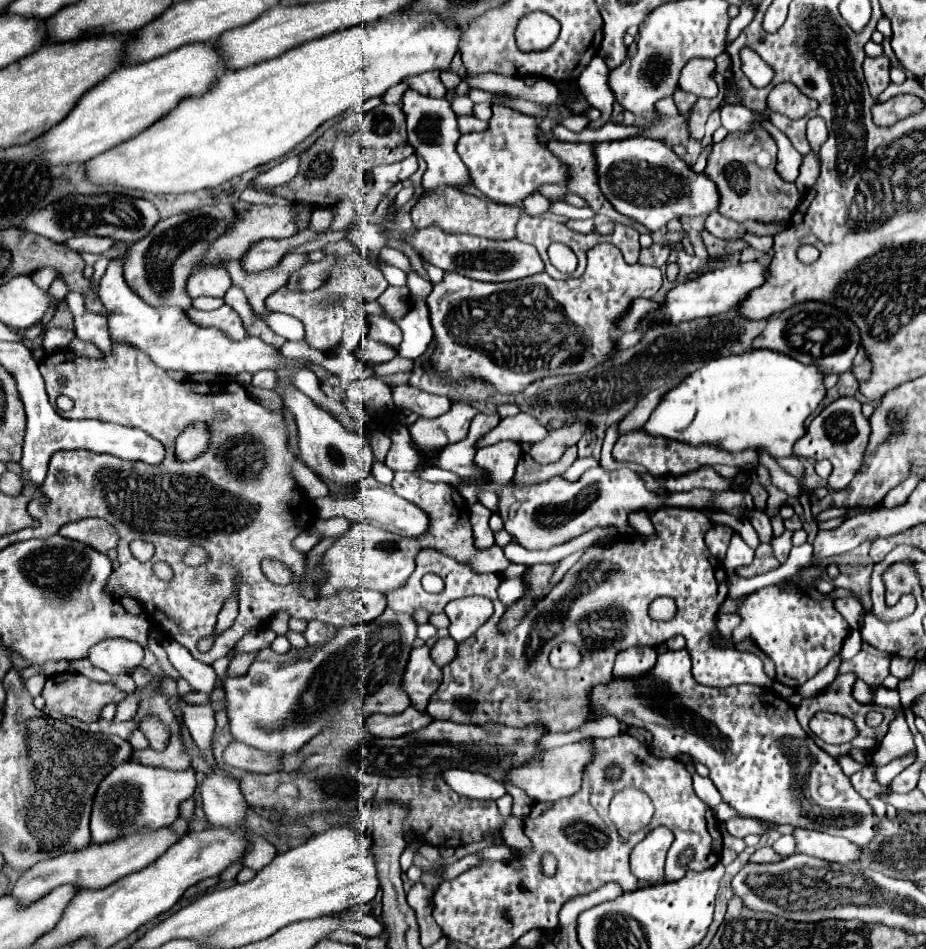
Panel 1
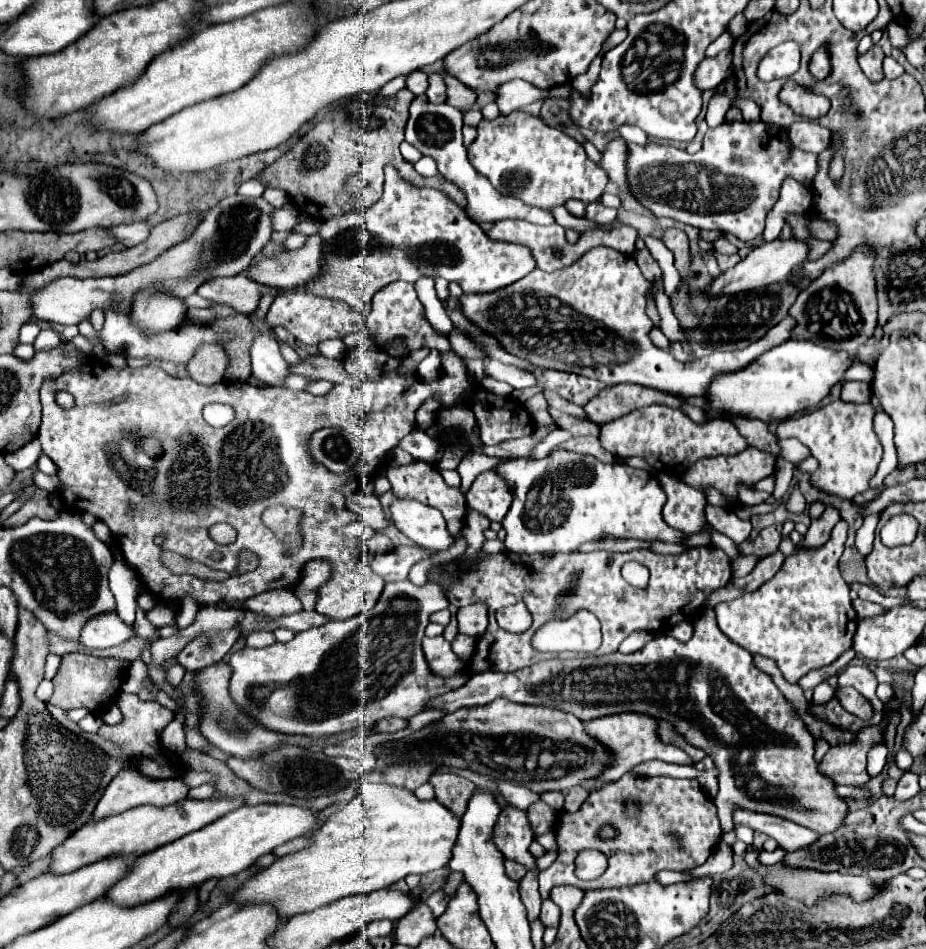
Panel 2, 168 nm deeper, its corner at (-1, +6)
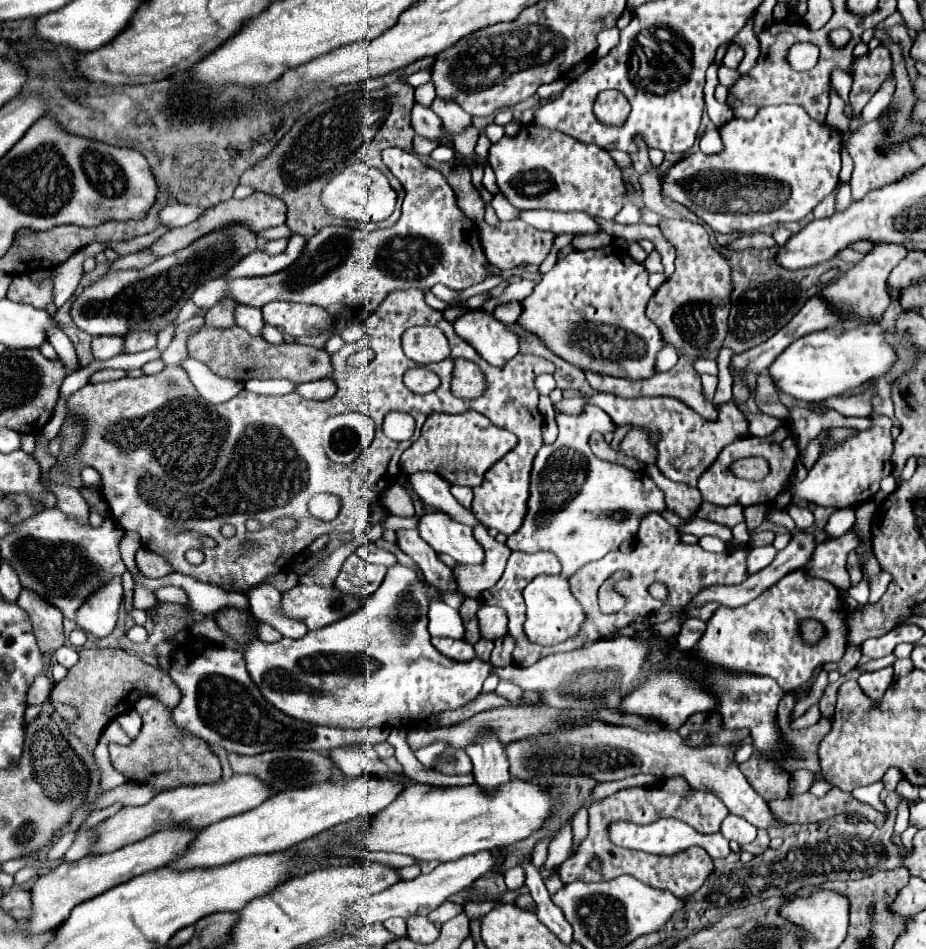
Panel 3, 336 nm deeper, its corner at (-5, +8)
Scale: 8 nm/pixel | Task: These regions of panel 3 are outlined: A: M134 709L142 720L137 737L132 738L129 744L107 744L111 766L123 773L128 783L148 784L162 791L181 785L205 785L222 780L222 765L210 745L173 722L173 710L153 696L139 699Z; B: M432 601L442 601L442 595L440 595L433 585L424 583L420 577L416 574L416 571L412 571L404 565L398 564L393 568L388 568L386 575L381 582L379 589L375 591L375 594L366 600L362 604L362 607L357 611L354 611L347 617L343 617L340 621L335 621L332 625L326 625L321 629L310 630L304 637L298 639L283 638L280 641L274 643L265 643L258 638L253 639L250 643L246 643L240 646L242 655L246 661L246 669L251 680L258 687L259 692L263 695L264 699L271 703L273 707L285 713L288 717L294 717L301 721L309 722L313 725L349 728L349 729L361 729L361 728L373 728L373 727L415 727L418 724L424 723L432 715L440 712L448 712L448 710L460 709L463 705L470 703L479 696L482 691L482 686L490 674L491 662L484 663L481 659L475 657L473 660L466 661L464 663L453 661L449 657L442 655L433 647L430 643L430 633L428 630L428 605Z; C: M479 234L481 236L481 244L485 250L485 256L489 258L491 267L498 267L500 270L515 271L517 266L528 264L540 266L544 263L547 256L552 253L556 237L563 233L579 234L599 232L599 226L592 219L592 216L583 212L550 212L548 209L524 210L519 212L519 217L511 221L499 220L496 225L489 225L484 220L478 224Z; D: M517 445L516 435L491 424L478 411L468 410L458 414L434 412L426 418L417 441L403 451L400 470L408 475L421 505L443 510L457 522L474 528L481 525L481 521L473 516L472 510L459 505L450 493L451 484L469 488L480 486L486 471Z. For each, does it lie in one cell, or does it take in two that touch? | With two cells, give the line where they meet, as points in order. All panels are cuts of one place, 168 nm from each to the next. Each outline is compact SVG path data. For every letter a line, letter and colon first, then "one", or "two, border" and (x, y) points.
A: one
B: one
C: two, border (518, 219), (522, 219), (535, 228), (552, 231), (557, 235)
D: two, border (408, 476), (417, 471), (431, 471), (450, 484)

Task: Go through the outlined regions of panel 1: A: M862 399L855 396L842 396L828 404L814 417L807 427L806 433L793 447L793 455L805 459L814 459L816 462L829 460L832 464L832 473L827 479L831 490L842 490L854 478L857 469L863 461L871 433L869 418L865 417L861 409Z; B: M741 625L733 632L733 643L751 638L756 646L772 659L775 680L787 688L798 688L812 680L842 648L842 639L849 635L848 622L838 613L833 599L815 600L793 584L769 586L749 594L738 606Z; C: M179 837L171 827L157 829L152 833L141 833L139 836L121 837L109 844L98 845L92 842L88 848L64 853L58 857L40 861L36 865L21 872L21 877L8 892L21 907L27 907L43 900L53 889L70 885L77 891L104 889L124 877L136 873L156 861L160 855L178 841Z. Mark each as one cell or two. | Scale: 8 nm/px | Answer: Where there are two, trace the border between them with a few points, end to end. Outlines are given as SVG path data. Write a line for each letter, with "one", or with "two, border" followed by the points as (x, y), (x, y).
A: one
B: one
C: one

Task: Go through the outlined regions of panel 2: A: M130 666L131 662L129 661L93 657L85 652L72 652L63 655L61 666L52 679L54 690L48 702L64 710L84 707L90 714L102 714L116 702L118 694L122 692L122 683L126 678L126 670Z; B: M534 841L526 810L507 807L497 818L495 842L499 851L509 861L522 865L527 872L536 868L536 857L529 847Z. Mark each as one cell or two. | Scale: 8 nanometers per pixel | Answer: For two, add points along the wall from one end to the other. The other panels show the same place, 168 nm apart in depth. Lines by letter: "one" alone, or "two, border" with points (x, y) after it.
A: one
B: one

